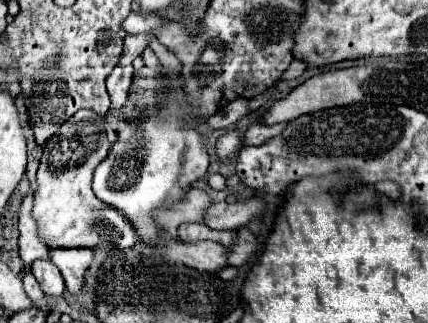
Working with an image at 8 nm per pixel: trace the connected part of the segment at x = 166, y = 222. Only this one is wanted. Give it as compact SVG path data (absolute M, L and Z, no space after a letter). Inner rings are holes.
M192 189L184 195L184 199L176 207L160 209L158 221L172 235L176 235L176 227L182 225L182 223L204 223L204 215L206 215L210 205L212 205L212 199L206 191Z

